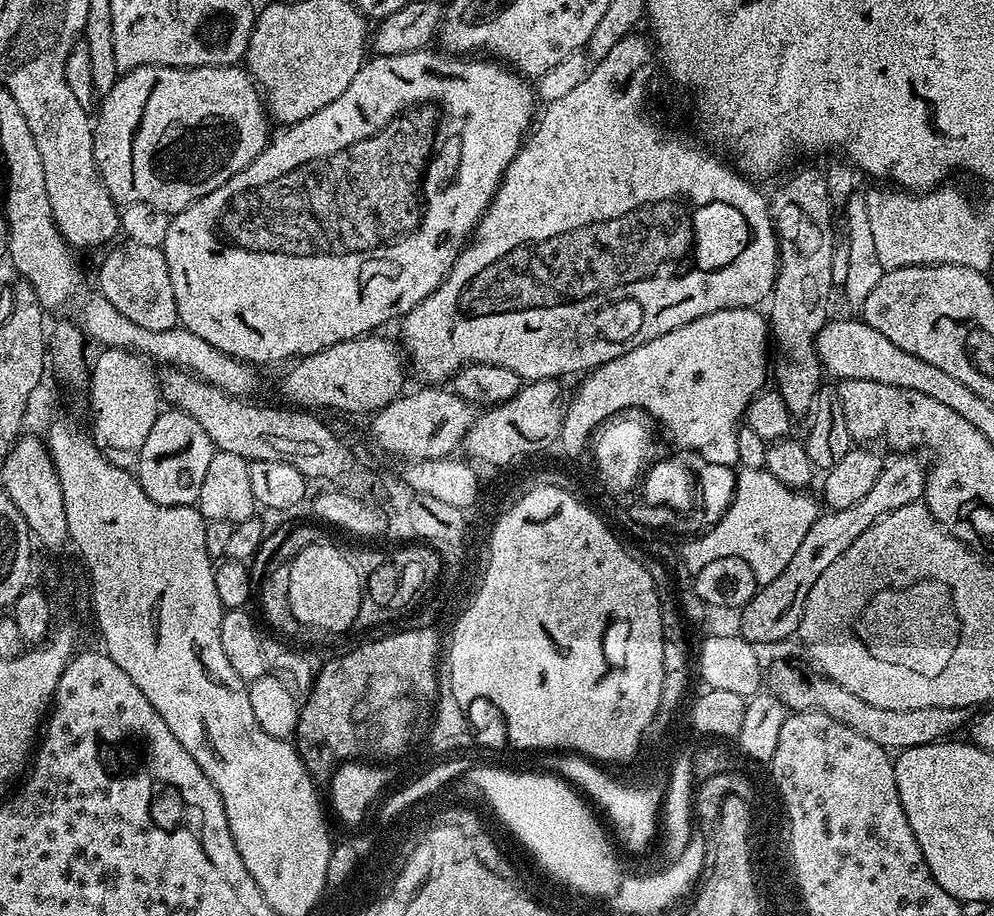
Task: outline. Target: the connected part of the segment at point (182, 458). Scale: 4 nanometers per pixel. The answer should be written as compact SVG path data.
M174 407L161 411L154 426L150 426L150 434L146 434L146 442L142 442L138 453L140 465L134 468L134 472L140 488L146 490L149 501L154 504L183 508L195 505L213 451L210 434L206 434L206 430L202 430L202 426L194 422L190 414Z

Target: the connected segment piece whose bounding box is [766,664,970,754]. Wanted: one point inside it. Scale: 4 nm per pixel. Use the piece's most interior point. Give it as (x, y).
(895, 730)

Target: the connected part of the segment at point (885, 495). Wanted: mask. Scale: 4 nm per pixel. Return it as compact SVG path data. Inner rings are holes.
M896 454L885 459L884 468L878 474L878 482L870 489L870 494L862 498L862 502L854 502L854 506L839 510L828 510L817 515L816 520L806 530L806 538L798 542L798 550L794 550L794 558L786 562L786 570L774 578L774 582L763 585L750 598L747 605L739 609L739 635L757 646L776 644L787 636L795 637L804 616L804 607L808 601L810 590L814 590L814 582L822 578L822 574L835 560L844 555L862 533L874 526L886 514L898 510L907 504L917 503L924 495L926 464L916 454Z

